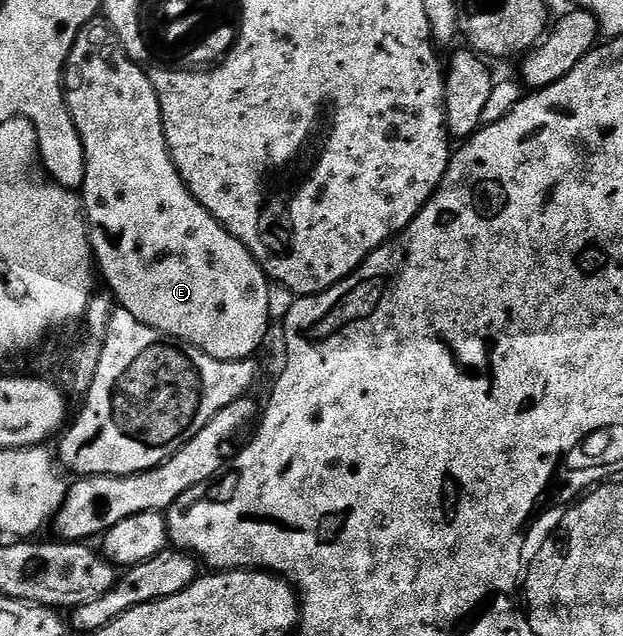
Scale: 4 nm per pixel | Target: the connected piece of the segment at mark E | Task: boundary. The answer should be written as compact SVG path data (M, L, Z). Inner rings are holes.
M89 26L81 32L76 40L72 52L68 55L68 67L64 69L64 91L68 101L68 109L74 118L74 126L82 138L82 146L86 154L86 182L82 189L82 199L86 219L93 229L96 228L104 236L98 234L92 236L92 251L95 263L98 265L99 275L106 283L112 287L112 292L116 295L116 304L119 307L130 310L138 322L150 326L155 332L159 332L165 338L171 338L190 348L197 348L205 352L210 358L215 360L247 360L255 357L256 351L260 348L260 343L268 336L268 324L272 320L270 314L270 298L268 289L270 281L260 269L260 263L250 254L250 250L238 238L234 238L224 229L224 225L218 223L213 216L204 209L203 206L190 194L190 190L184 185L184 180L178 174L174 166L171 154L168 153L168 143L164 133L164 123L162 122L162 110L158 106L158 94L152 85L151 75L141 65L128 57L124 52L124 47L116 39L111 28L107 26Z

